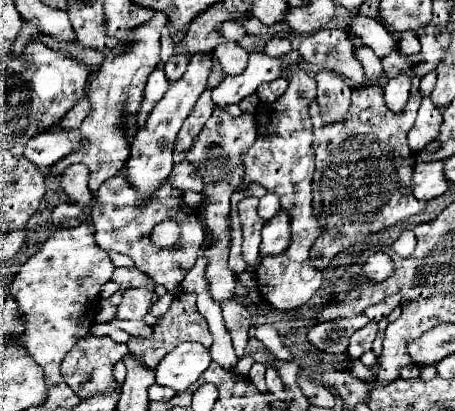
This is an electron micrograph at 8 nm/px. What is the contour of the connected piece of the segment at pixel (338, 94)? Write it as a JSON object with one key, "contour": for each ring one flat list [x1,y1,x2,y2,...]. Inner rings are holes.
{"contour":[[318,71,316,73,318,83,318,105,322,111,322,119,336,123,342,121,346,115,346,109,350,105,350,93,352,87,334,71]]}

